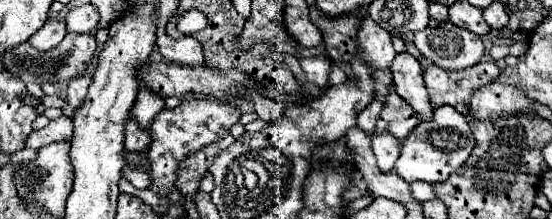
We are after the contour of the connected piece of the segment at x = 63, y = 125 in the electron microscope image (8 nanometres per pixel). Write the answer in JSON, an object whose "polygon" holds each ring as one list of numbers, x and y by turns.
{"polygon":[[62,115,60,119,50,121,44,129,32,131,30,137,26,139,24,147,28,147,28,149,40,149,44,145,56,143,56,141,68,141,68,139,72,139,72,121,66,115]]}

